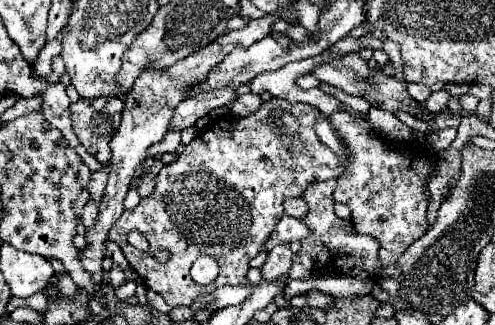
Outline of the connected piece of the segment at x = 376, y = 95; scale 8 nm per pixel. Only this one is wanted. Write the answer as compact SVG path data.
M346 54L330 64L322 64L318 68L312 70L312 74L316 74L316 78L320 82L326 82L338 90L344 90L346 94L350 96L360 96L364 98L366 102L370 102L374 108L382 108L386 112L394 112L394 110L400 110L400 112L410 112L410 108L416 106L416 100L408 94L406 90L406 84L398 78L392 78L392 76L386 76L382 72L376 72L376 70L370 70L366 60L360 58L360 54Z

